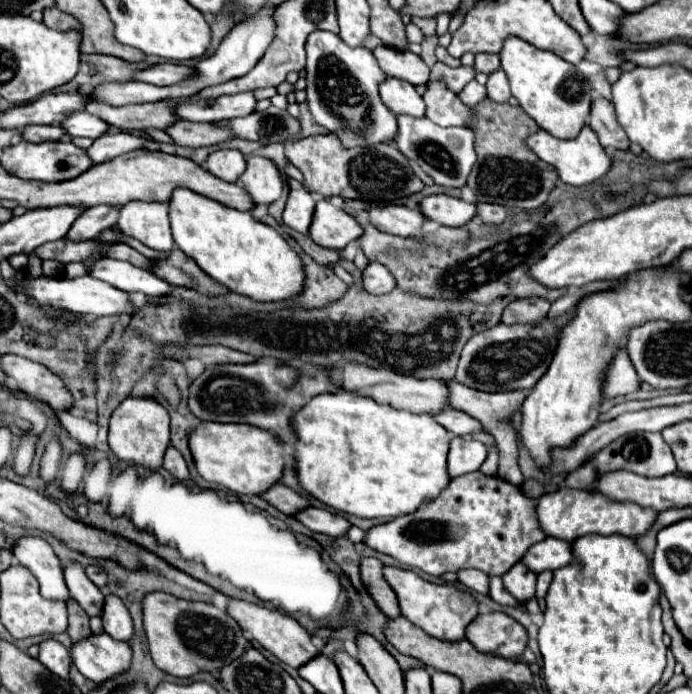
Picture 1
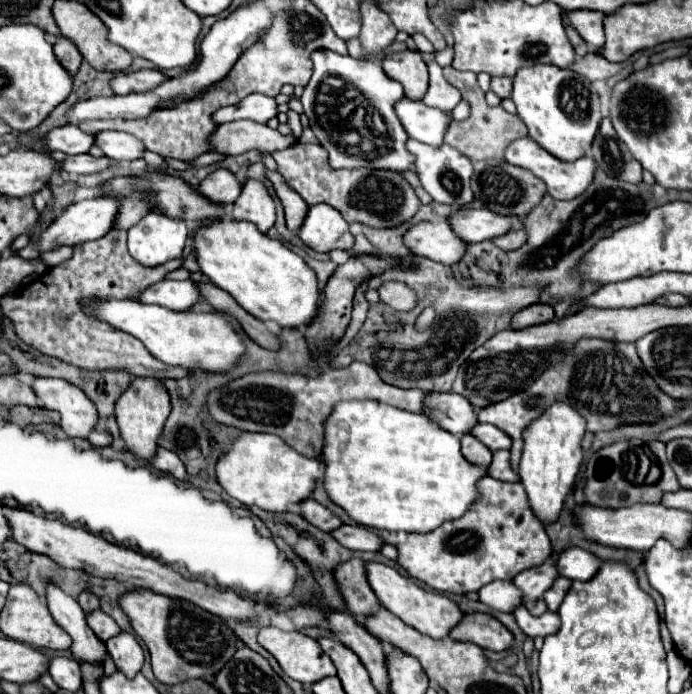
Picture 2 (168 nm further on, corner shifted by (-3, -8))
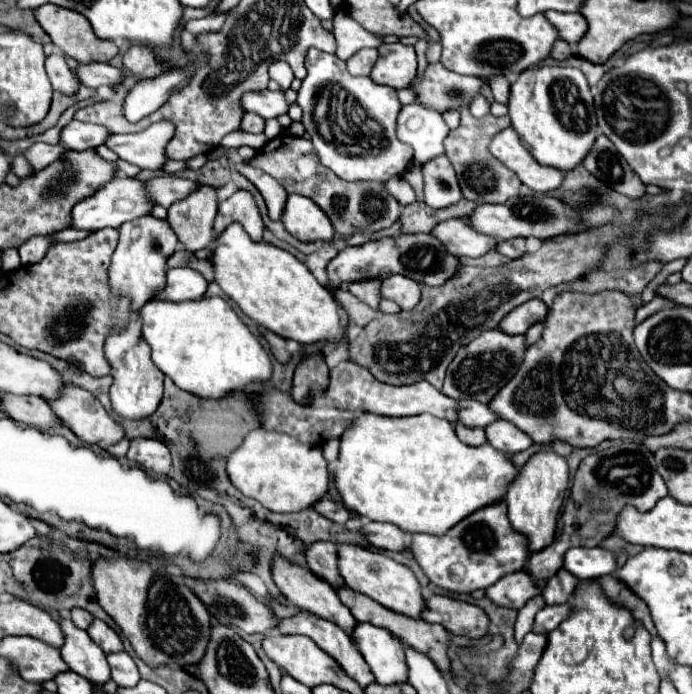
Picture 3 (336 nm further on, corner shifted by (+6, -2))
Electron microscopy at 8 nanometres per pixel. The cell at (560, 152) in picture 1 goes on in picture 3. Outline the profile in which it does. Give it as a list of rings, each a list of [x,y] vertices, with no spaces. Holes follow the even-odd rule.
[[[512,126],[500,130],[500,134],[496,134],[492,138],[490,152],[506,168],[516,172],[516,176],[520,178],[520,182],[524,186],[528,186],[530,190],[534,190],[538,194],[546,194],[546,192],[558,188],[566,176],[566,174],[562,174],[562,170],[554,170],[550,166],[540,166],[532,158],[530,150],[520,142],[520,138],[518,138],[516,130],[512,130]]]

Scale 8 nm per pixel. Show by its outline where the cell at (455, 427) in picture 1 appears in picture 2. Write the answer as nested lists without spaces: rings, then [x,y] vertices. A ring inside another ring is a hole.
[[[477,424],[477,428],[473,428],[473,432],[469,434],[481,440],[489,450],[499,450],[499,448],[509,450],[511,448],[511,438],[499,428],[495,428],[493,424]]]

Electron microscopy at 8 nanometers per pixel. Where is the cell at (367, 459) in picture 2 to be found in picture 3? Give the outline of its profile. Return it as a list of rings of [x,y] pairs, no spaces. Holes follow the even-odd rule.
[[[362,414],[342,434],[340,458],[336,464],[336,488],[342,502],[356,514],[376,522],[390,522],[408,534],[446,534],[456,522],[468,514],[502,502],[510,482],[518,476],[512,460],[496,450],[492,444],[466,446],[456,438],[454,424],[444,422],[432,414],[418,414],[408,418],[382,418],[376,414]]]

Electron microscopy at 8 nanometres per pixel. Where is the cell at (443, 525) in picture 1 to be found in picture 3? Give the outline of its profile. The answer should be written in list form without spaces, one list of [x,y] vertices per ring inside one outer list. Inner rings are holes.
[[[500,502],[470,514],[444,536],[414,534],[410,552],[436,586],[450,592],[470,594],[478,588],[492,586],[506,574],[522,570],[528,560],[528,542],[524,536],[512,530],[506,516],[506,504]]]

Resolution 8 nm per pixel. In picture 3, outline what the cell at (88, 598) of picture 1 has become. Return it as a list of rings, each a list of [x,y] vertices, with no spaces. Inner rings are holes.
[[[94,620],[92,626],[88,628],[88,634],[90,634],[90,638],[104,650],[104,654],[122,652],[122,650],[124,650],[120,636],[118,636],[108,624],[104,624],[102,620]]]

